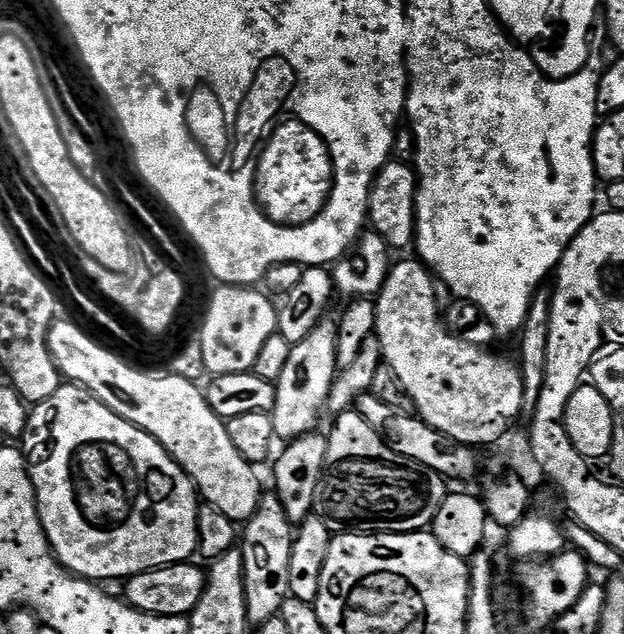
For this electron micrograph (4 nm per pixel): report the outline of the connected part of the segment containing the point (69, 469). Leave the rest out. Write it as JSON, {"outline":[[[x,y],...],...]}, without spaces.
{"outline":[[[62,384],[58,388],[58,392],[54,392],[54,396],[37,402],[31,407],[28,416],[28,430],[22,439],[22,453],[28,463],[28,475],[36,493],[36,507],[40,513],[40,523],[46,532],[48,542],[56,554],[56,559],[77,578],[89,580],[120,578],[119,580],[127,580],[135,574],[141,574],[147,570],[189,561],[197,553],[198,512],[202,502],[192,479],[173,460],[172,456],[164,451],[162,444],[158,444],[158,440],[154,440],[154,436],[150,436],[142,428],[130,424],[110,408],[106,408],[106,404],[102,404],[102,400],[95,398],[85,386]]]}

